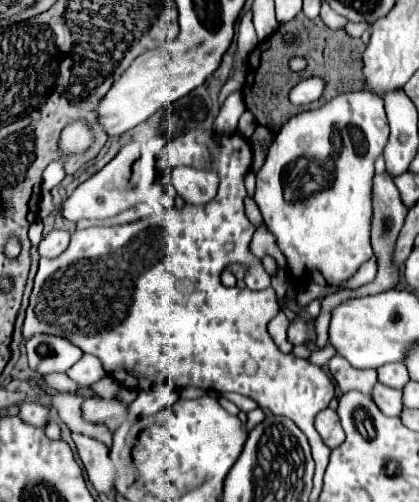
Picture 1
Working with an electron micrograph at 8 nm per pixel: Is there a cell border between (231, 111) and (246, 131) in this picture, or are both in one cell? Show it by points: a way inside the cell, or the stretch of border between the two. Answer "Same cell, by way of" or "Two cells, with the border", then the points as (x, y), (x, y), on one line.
Two cells, with the border (237, 130), (238, 120), (241, 118), (241, 115), (246, 110)

